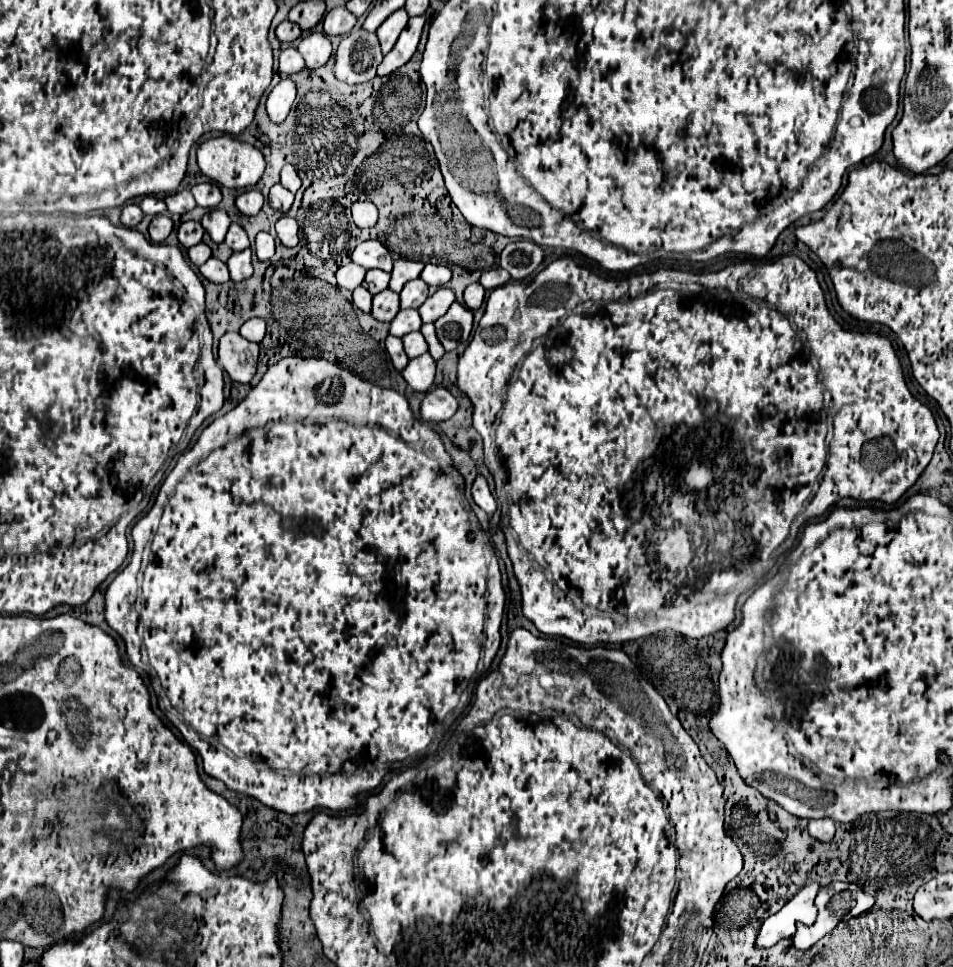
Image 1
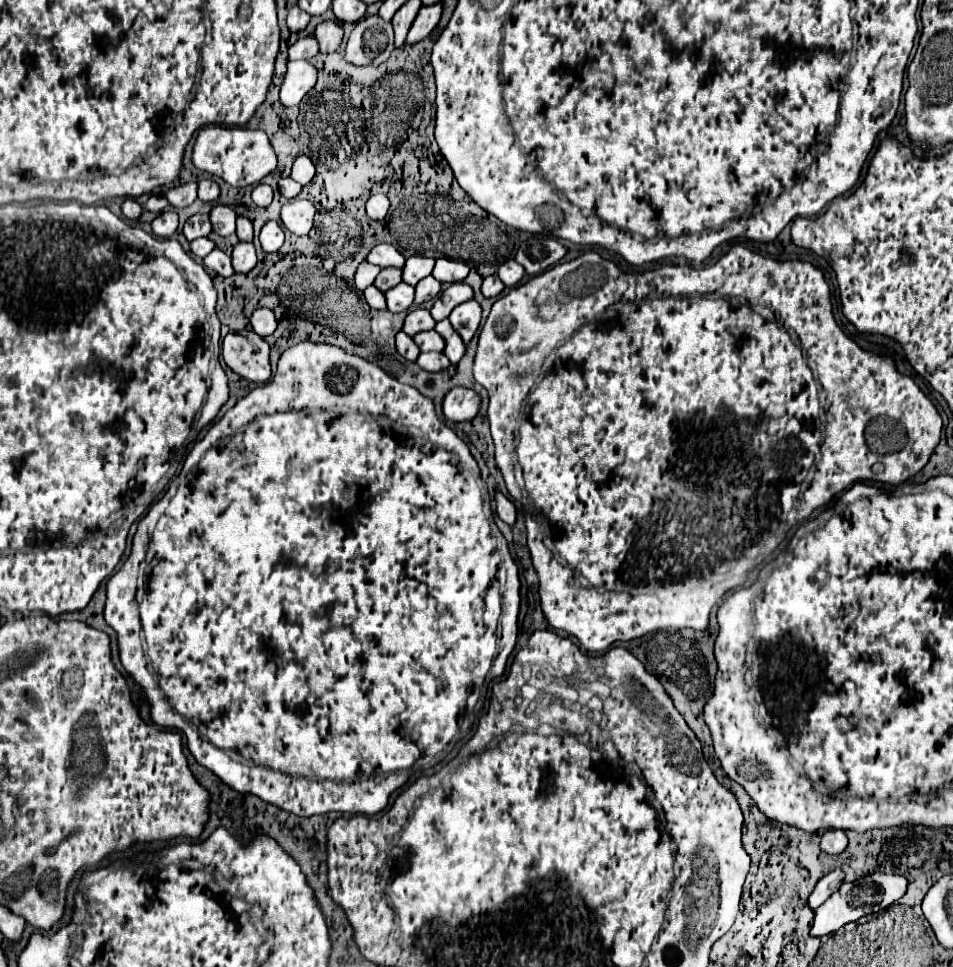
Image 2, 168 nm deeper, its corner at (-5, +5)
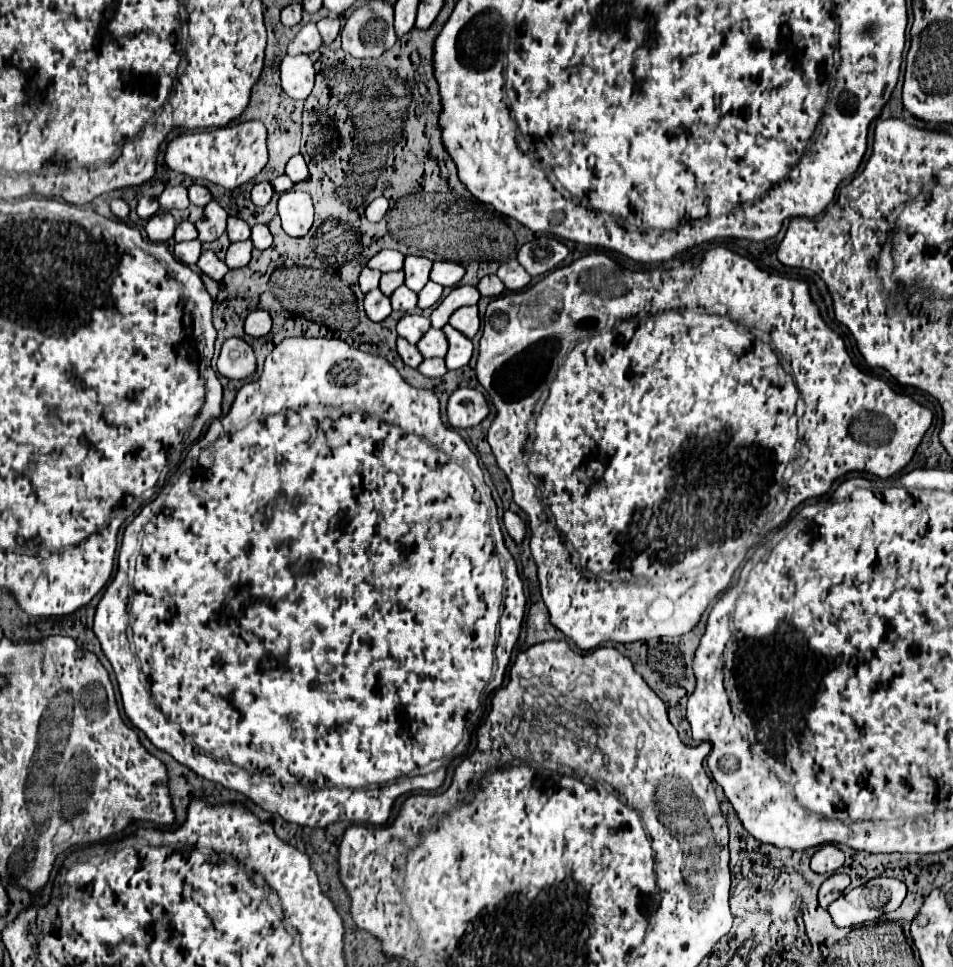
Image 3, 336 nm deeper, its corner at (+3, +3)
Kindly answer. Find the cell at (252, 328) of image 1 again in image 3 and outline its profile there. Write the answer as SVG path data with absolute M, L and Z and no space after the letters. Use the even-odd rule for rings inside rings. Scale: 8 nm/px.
M254 310L254 312L248 314L244 328L246 328L248 336L254 336L254 338L266 336L272 328L272 318L266 310Z

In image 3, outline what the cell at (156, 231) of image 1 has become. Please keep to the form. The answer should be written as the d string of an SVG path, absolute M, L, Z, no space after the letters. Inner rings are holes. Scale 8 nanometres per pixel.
M158 212L154 214L146 224L146 234L152 242L164 242L174 236L176 220L170 212Z

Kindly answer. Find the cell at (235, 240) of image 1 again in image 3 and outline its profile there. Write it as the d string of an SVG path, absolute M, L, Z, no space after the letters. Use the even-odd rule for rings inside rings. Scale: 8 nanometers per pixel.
M230 216L228 218L228 230L226 230L226 234L228 234L230 242L242 242L242 240L250 238L250 226L244 220Z

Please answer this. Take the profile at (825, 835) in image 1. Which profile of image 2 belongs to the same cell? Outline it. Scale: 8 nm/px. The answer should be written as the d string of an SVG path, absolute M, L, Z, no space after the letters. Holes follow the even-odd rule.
M826 830L824 832L822 844L820 844L822 852L838 856L838 854L842 854L846 850L846 846L848 846L848 838L846 838L846 834L842 830Z

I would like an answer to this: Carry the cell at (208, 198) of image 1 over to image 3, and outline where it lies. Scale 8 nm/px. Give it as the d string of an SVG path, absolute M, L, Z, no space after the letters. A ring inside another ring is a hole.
M192 184L188 188L188 196L190 196L190 202L196 206L206 206L212 200L210 190L206 186L200 186L200 184Z

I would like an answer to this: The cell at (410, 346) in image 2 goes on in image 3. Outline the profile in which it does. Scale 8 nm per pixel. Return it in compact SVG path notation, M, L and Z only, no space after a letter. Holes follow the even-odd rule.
M398 338L398 340L396 340L396 350L398 350L400 358L402 358L408 366L412 366L412 368L416 368L416 366L422 362L422 354L418 352L418 348L412 346L410 342L406 342L404 338Z

